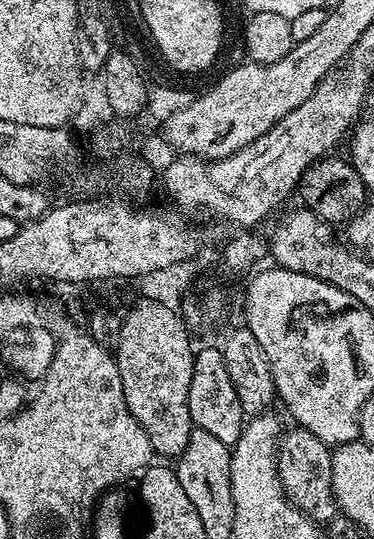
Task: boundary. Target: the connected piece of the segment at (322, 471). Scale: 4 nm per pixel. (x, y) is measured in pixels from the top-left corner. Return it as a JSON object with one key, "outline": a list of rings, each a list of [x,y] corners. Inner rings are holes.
{"outline":[[[301,427],[287,428],[278,442],[278,474],[287,499],[319,523],[328,522],[340,513],[332,487],[331,452],[331,446]]]}

